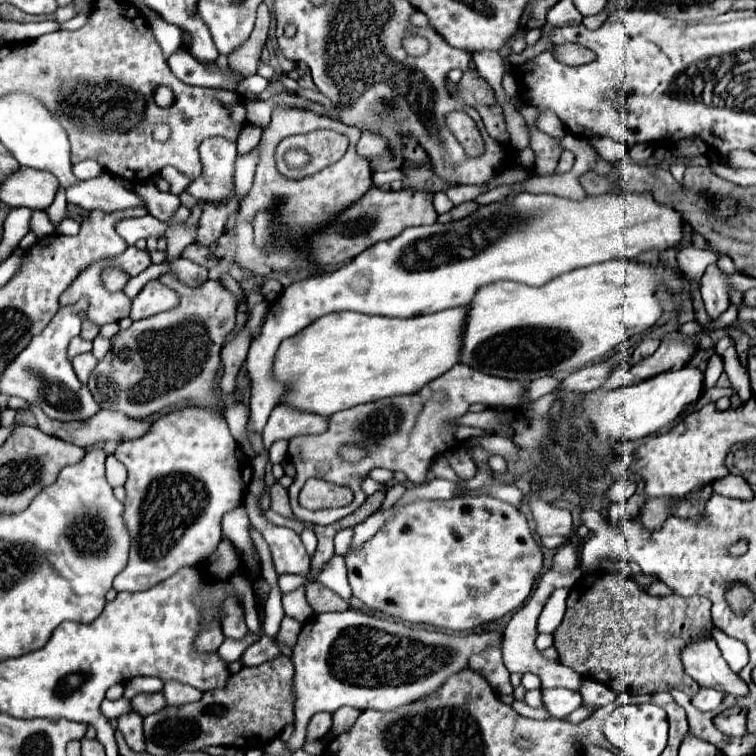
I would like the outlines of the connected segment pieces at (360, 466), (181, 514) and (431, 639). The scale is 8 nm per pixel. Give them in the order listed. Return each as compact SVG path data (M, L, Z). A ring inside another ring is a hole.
M456 363L450 371L426 383L418 393L388 397L388 399L356 405L346 411L338 411L328 417L326 433L294 437L290 441L288 457L298 471L294 483L288 489L292 511L296 517L306 519L314 525L328 525L354 513L366 501L366 493L362 491L360 485L368 477L368 473L376 467L390 469L390 471L404 471L412 483L416 485L424 483L430 463L436 455L446 453L448 449L460 445L462 441L470 437L476 437L474 429L470 431L470 427L450 427L448 421L464 415L472 403L484 403L489 407L516 407L522 405L522 399L524 399L524 387L518 381L490 377L490 375L478 373L476 369L470 369L468 365ZM352 443L368 451L366 457L362 457L356 463L344 461L338 455L340 447L352 445ZM310 477L320 477L338 485L352 487L354 501L342 509L324 509L316 513L304 513L304 509L298 505L298 493L304 481Z
M184 407L184 409L176 409L176 411L170 411L170 413L162 415L158 421L154 421L150 425L150 429L146 431L146 435L138 437L138 439L130 439L130 441L118 443L118 447L114 451L114 457L128 469L128 479L126 479L126 485L124 485L124 489L126 489L124 523L126 523L126 529L130 533L130 557L128 557L126 567L114 579L114 589L116 591L146 591L146 589L152 589L154 585L158 585L166 577L174 575L178 569L190 567L190 565L198 565L204 559L208 559L210 553L214 553L214 549L218 547L218 543L222 539L222 531L220 531L222 515L242 503L242 499L246 495L246 489L250 485L250 479L252 479L250 459L244 455L244 451L240 449L240 445L236 445L234 437L230 435L230 429L228 429L226 419L220 413L214 413L214 411L208 411L208 409L202 409L202 407Z
M354 609L316 615L314 623L310 621L302 625L292 649L292 695L296 721L294 733L286 741L286 749L294 753L304 745L302 737L306 735L306 723L314 713L334 713L344 705L390 711L412 703L438 689L446 677L462 671L470 653L482 651L500 639L502 637L498 633L456 637L438 631L424 631Z

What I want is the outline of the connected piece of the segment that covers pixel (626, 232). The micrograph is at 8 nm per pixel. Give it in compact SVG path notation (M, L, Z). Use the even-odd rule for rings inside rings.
M520 193L514 197L514 201L510 203L492 203L492 205L486 205L486 207L480 207L478 211L474 211L470 217L464 217L460 221L452 221L452 223L446 223L446 225L440 225L440 223L434 223L434 225L426 225L426 227L410 227L406 231L402 231L398 237L390 239L390 241L382 241L382 243L376 243L372 245L370 249L366 249L364 253L360 253L358 257L354 257L348 265L332 271L332 273L324 273L324 275L314 275L314 277L308 277L304 281L296 281L292 283L290 287L286 287L282 291L282 295L270 303L268 307L268 315L266 315L266 321L262 325L262 331L258 337L252 339L252 345L250 345L250 351L248 351L248 359L246 359L246 369L248 369L248 375L252 379L252 395L250 395L250 421L248 421L248 427L246 427L246 441L250 441L250 437L254 433L262 433L272 409L280 403L280 395L282 395L282 387L280 383L274 383L272 379L272 361L274 361L274 355L276 355L276 349L278 345L290 337L290 335L296 335L300 329L304 329L306 325L310 325L312 321L316 321L318 317L324 317L328 313L336 313L336 311L360 311L360 313L366 313L366 315L390 315L390 317L416 317L416 315L428 315L428 313L434 313L434 311L442 311L442 309L450 309L450 307L464 307L472 301L476 289L480 289L482 285L488 285L488 283L494 283L494 281L516 281L516 283L522 283L522 285L532 285L532 287L540 287L544 283L548 283L552 277L558 277L566 271L572 271L572 269L578 269L578 267L586 267L586 265L594 265L594 263L602 263L602 261L608 261L608 259L634 259L638 255L642 255L644 251L664 251L664 249L680 249L680 239L682 239L682 215L670 207L664 207L664 205L658 205L650 193L624 193L624 195L598 195L598 197L586 197L582 201L570 201L570 199L564 199L564 197L556 197L556 195L532 195L532 193Z

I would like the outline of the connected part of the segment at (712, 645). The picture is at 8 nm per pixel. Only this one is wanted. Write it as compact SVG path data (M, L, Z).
M714 639L694 643L682 653L684 671L700 685L721 692L744 696L748 685L724 661Z

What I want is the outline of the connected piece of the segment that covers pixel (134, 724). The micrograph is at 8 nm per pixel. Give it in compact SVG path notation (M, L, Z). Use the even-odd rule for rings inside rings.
M126 713L118 717L118 731L122 731L128 747L132 751L144 751L144 731L142 731L142 717L138 713Z

